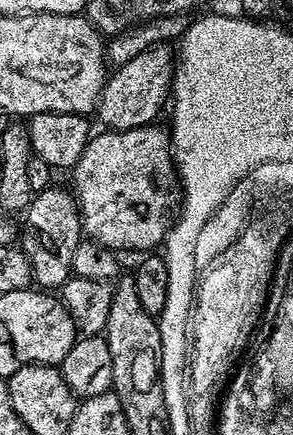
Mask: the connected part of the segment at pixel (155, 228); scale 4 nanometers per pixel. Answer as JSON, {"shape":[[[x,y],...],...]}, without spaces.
{"shape":[[[159,123],[140,125],[134,129],[120,131],[100,130],[100,133],[89,139],[82,158],[71,169],[71,187],[78,197],[80,206],[80,223],[82,232],[89,240],[96,240],[102,246],[113,250],[133,248],[143,253],[155,246],[163,245],[168,229],[174,223],[182,192],[178,187],[176,165],[173,163],[172,141],[167,127],[159,128]]]}

